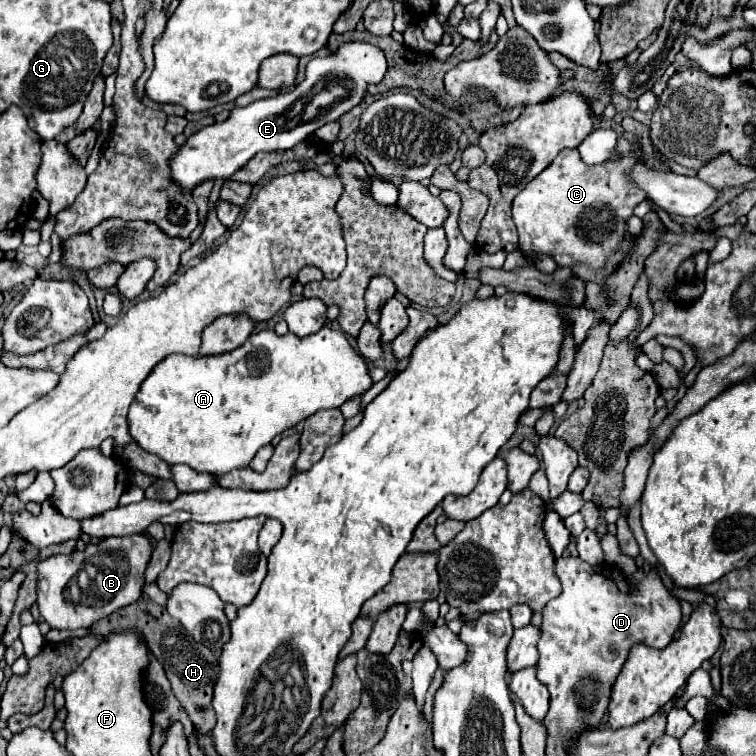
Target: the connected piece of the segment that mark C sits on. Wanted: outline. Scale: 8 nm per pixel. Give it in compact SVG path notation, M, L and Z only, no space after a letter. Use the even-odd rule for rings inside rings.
M621 138L617 150L623 154L621 160L603 162L597 166L587 166L577 150L563 150L555 162L547 166L543 174L533 178L523 192L513 200L513 222L519 230L519 248L535 254L551 254L557 266L571 266L573 262L585 262L595 270L603 268L605 260L617 250L619 242L625 238L625 220L633 214L633 206L645 200L645 192L629 182L625 172L633 168L637 156L633 154L633 144Z

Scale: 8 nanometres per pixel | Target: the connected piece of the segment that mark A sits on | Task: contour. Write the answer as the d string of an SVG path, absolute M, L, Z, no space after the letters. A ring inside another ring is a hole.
M325 326L325 328L319 330L317 334L311 334L311 336L307 336L307 338L301 340L301 338L297 338L297 336L291 334L291 332L287 332L285 336L277 336L273 330L261 330L261 332L251 334L251 336L247 338L247 342L245 342L243 346L235 348L233 352L225 352L225 354L217 354L217 356L179 356L179 354L171 354L169 358L165 358L163 362L159 362L159 364L151 370L151 374L147 376L147 380L141 384L141 388L139 388L139 392L137 392L137 396L135 396L135 400L131 402L131 408L129 408L129 412L127 412L127 424L129 424L129 434L131 434L133 442L139 444L143 450L161 456L169 466L187 464L187 466L191 466L191 468L197 470L197 472L225 474L225 472L229 472L229 470L233 470L233 468L249 466L251 458L255 456L255 452L257 452L261 446L269 444L275 436L279 436L279 434L283 434L285 430L297 426L301 420L309 418L309 416L315 414L317 410L323 410L323 408L339 408L339 406L345 404L347 400L351 400L351 398L361 396L363 392L367 392L367 390L371 388L371 384L373 384L373 380L371 380L371 376L369 376L367 362L351 348L351 344L349 344L349 340L345 338L343 332L337 332L337 330L331 330L331 328ZM253 356L255 356L255 360L261 360L261 366L255 368L255 376L253 376L253 374L241 374L241 372L237 370L237 364L239 364L243 358L249 360L249 358L253 358Z

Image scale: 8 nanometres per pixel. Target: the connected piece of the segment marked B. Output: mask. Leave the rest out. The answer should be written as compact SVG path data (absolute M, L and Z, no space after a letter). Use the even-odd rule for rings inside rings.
M145 534L105 538L83 552L49 556L37 562L37 606L45 622L55 630L89 628L93 622L135 602L145 584L145 568L153 546ZM81 574L81 598L73 596L73 584Z

